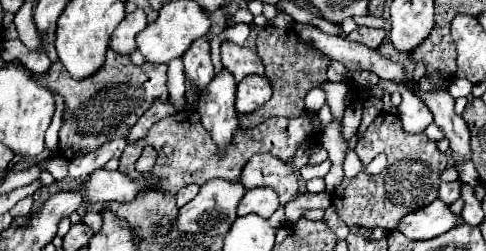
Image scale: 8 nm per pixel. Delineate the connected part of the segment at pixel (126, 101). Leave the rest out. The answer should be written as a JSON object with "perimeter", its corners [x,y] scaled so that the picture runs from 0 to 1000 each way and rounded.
{"perimeter":[[[228,195],[220,203],[212,275],[175,323],[146,315],[126,251],[105,259],[97,307],[72,299],[72,323],[134,394],[130,490],[121,514],[121,602],[138,633],[195,602],[237,546],[261,546],[265,514],[315,418],[315,402],[344,402],[344,259],[298,251],[282,267],[265,227]]]}

